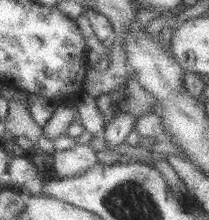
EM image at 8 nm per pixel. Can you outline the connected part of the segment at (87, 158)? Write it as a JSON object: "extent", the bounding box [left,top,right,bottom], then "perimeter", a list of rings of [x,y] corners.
{"extent":[55,144,100,178],"perimeter":[[[76,144],[66,151],[55,151],[55,169],[61,178],[73,178],[100,164],[98,150],[89,144]]]}

